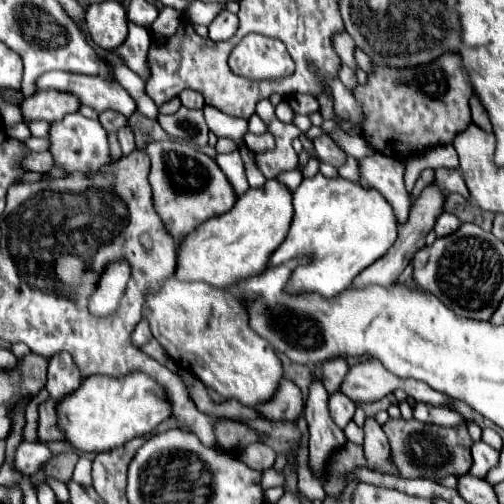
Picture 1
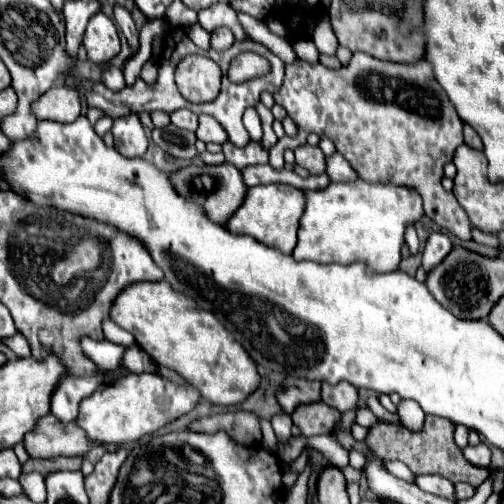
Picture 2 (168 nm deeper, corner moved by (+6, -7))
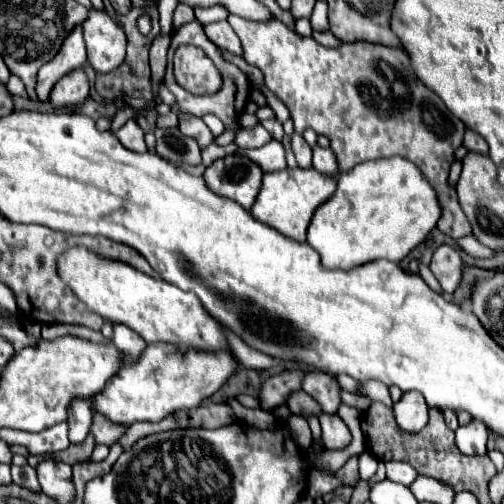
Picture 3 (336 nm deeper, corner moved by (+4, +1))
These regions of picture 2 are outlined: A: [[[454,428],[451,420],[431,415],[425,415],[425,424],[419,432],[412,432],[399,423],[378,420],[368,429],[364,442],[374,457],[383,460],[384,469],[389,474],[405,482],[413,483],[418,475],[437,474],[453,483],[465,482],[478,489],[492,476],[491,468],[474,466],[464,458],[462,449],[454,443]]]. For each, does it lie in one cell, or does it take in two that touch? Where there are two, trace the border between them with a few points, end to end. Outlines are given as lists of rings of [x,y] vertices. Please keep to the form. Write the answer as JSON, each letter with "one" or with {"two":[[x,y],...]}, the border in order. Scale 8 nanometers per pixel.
{"A":{"two":[[383,461],[399,460],[415,475]]}}

